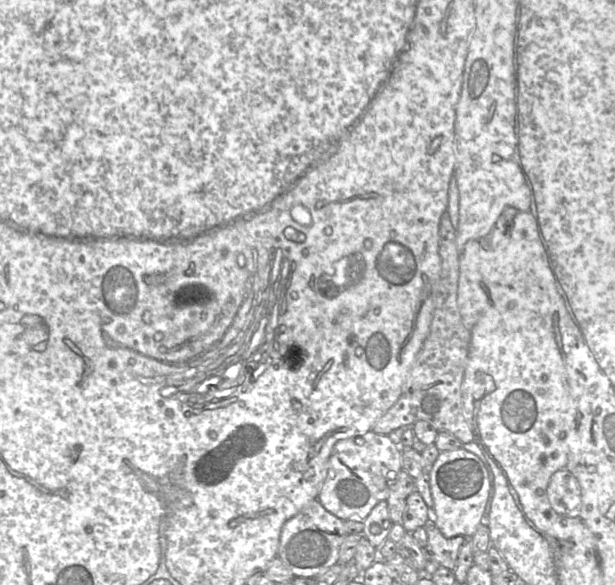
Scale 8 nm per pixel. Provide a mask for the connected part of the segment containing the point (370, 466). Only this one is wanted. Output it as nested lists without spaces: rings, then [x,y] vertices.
[[[367,431],[350,436],[333,446],[317,500],[344,521],[365,520],[378,502],[387,501],[390,488],[402,470],[402,449],[387,435]]]

